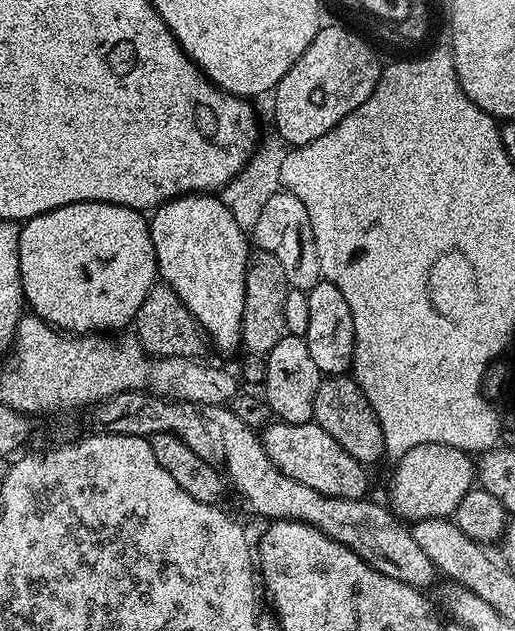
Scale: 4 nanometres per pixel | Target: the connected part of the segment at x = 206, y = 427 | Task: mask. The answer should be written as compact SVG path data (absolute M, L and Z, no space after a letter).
M142 389L121 391L104 401L90 406L87 417L91 433L112 433L150 438L158 433L177 435L191 451L201 455L205 463L219 467L226 480L235 484L235 489L251 504L251 509L271 521L300 521L317 527L329 539L337 539L349 551L353 551L365 563L369 563L381 575L397 579L414 589L430 590L437 578L435 565L421 551L417 539L413 539L410 528L386 504L378 505L372 499L337 499L289 479L269 459L263 450L260 434L250 429L246 421L227 405L210 405L177 401L148 393Z

